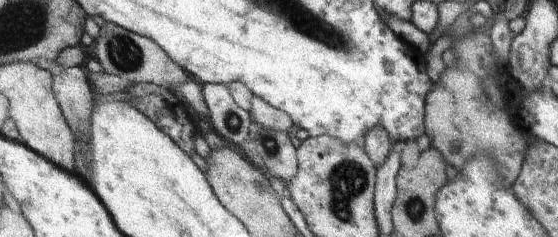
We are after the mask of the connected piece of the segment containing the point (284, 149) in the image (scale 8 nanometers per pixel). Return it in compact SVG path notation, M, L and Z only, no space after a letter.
M259 128L254 143L264 164L275 177L289 184L297 176L298 150L293 146L288 133Z

